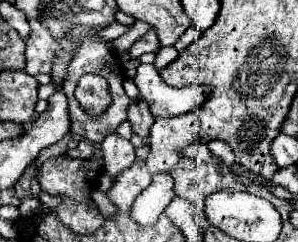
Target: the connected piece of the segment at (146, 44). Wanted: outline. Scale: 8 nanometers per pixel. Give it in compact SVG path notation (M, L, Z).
M148 30L138 42L134 42L134 46L130 48L130 58L136 60L140 58L144 52L156 52L160 48L158 44L158 38L156 38L156 32L154 30Z

